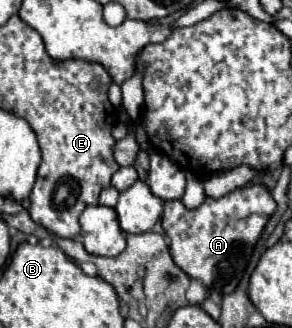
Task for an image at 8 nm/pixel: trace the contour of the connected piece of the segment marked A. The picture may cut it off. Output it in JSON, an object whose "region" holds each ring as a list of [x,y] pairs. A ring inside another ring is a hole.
{"region":[[[248,184],[222,198],[210,198],[190,210],[180,200],[164,202],[162,228],[170,238],[170,256],[188,278],[196,278],[210,294],[232,294],[240,284],[252,250],[262,236],[270,216],[276,212],[276,202],[264,184]]]}

